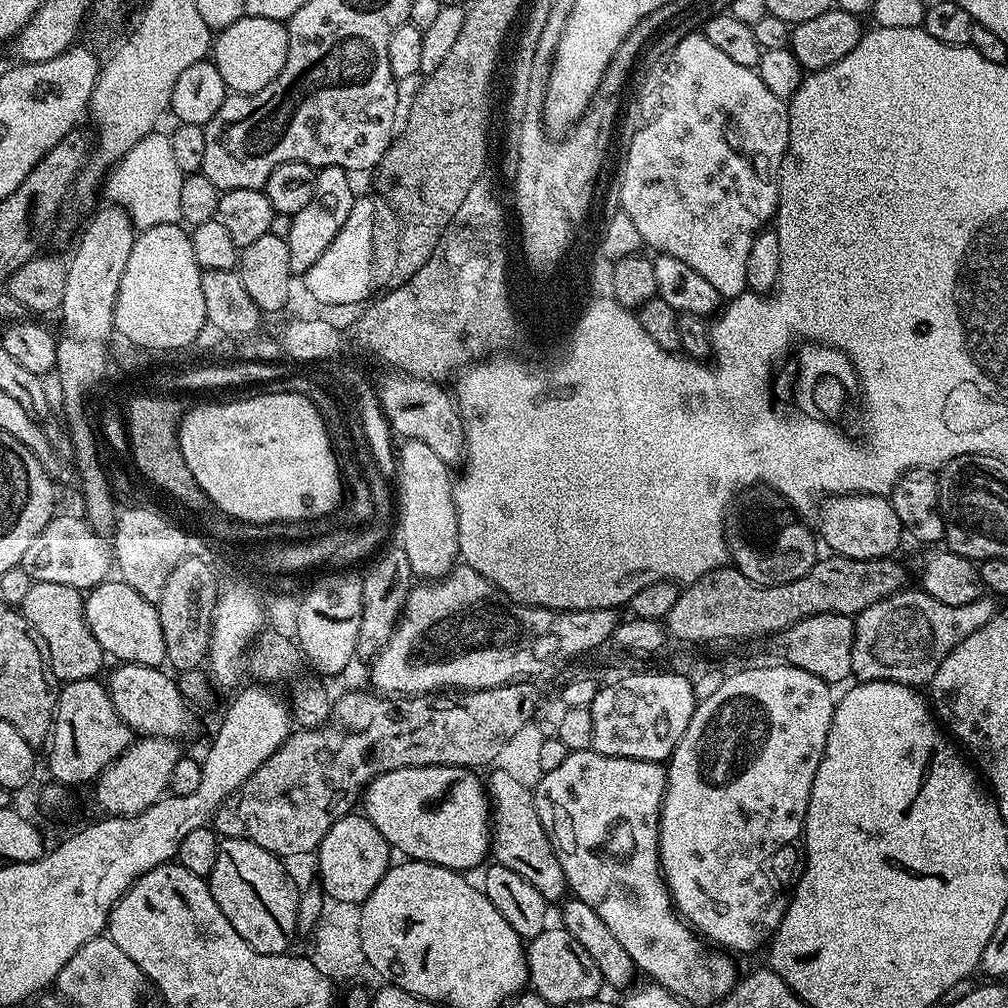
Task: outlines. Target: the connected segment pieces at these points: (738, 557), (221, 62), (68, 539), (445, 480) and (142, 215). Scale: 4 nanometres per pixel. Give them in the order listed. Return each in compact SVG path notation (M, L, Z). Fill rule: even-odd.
M764 486L749 487L729 507L724 525L728 555L735 568L750 578L750 582L766 586L794 582L794 578L802 578L802 574L806 574L816 564L817 537L814 532L812 537L811 530L795 514L783 496Z
M244 16L215 37L210 56L218 74L222 74L222 82L229 90L236 94L257 92L270 86L270 82L274 82L274 78L278 78L278 74L286 66L287 27L278 20L261 16Z
M56 514L43 530L30 542L19 562L19 567L33 583L55 582L74 586L81 592L91 590L109 577L114 566L111 543L88 522L77 515Z
M404 440L398 448L399 464L394 477L394 492L398 497L398 546L406 550L413 577L421 581L440 580L457 567L460 547L458 546L458 514L454 506L454 483L450 465L442 462L426 442Z
M163 131L151 132L145 140L140 140L119 162L107 173L103 181L103 191L108 191L108 196L113 205L125 208L128 217L132 219L137 229L143 230L152 226L174 224L180 220L180 207L178 202L182 198L182 182L185 173L177 172L174 164L174 150L170 147L167 135Z

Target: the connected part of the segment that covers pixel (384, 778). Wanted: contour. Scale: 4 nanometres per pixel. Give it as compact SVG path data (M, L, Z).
M453 764L390 770L374 777L371 784L364 789L362 812L376 827L378 834L382 834L382 838L386 838L386 842L395 851L397 848L404 852L400 854L407 859L425 860L464 874L467 873L467 868L479 869L490 856L490 801L485 781L476 776L479 775L475 771L456 768Z

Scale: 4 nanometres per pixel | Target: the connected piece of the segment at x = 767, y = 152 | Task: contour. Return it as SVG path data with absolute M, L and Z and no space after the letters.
M696 30L689 36L684 36L672 49L668 52L668 57L661 62L657 68L652 68L648 72L648 77L644 80L644 85L640 88L640 125L636 128L636 133L632 136L632 141L628 144L628 157L624 160L624 169L620 172L620 204L619 207L628 215L630 222L634 222L634 227L638 229L641 241L645 245L648 244L652 248L657 248L657 253L673 256L681 262L686 262L686 266L691 266L693 270L698 270L698 274L702 274L702 278L706 278L706 282L710 282L710 286L714 286L714 290L718 290L718 294L722 298L731 298L741 296L748 288L746 282L746 258L750 258L750 246L754 246L754 238L758 233L765 231L773 223L776 215L776 207L780 204L780 167L784 161L784 155L788 149L788 106L783 100L779 100L774 94L770 94L770 90L766 90L766 82L762 82L762 78L756 72L755 68L747 68L746 66L738 66L738 62L732 61L726 54L722 54L722 50L717 50L710 38L704 36L703 31Z

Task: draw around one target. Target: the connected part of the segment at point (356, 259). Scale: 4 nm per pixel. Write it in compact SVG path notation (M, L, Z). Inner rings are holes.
M361 195L359 199L357 199L356 205L350 210L350 218L346 218L342 230L338 230L338 238L334 238L334 242L326 250L326 254L322 254L322 258L318 258L318 262L314 262L314 266L310 266L310 270L303 273L302 280L304 280L304 288L318 303L361 303L360 305L363 305L365 301L369 299L367 296L372 292L372 231L374 231L375 228L376 204L370 197L363 197Z

